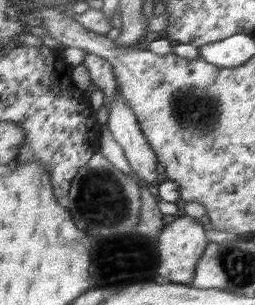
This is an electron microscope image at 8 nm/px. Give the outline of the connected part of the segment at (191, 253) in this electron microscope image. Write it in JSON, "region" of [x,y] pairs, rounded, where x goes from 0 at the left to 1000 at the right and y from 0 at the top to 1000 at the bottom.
{"region":[[[702,705],[682,725],[655,734],[616,777],[624,797],[608,797],[612,823],[624,830],[624,905],[655,911],[667,928],[725,934],[749,925],[773,862],[816,803],[808,751],[812,741],[741,705],[718,711]]]}

